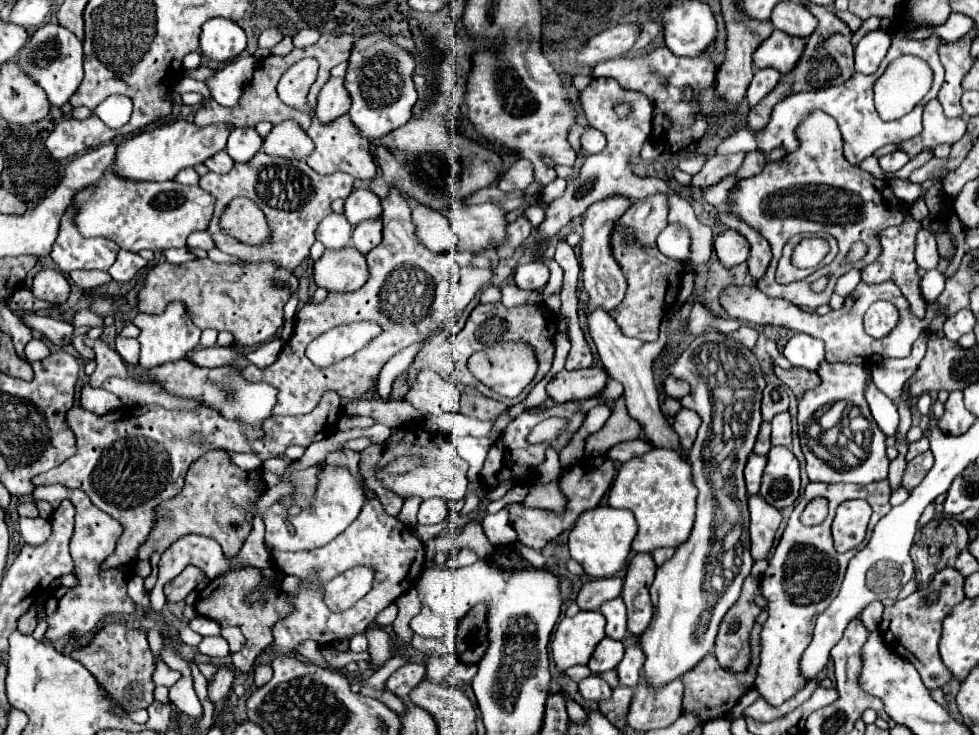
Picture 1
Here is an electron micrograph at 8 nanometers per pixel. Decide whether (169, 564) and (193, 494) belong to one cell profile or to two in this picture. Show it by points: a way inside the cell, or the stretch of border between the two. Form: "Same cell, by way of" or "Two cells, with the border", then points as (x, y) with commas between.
Two cells, with the border (161, 554), (172, 543), (184, 537), (184, 535), (198, 534), (217, 541), (222, 548), (223, 556), (232, 562)

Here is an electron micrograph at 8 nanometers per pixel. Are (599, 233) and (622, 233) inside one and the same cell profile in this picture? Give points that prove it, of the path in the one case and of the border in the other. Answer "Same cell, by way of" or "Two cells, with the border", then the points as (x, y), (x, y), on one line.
Two cells, with the border (609, 310), (615, 309), (624, 300), (627, 291), (627, 281), (622, 268), (618, 265), (611, 252), (611, 232), (615, 222), (628, 210), (633, 200)

